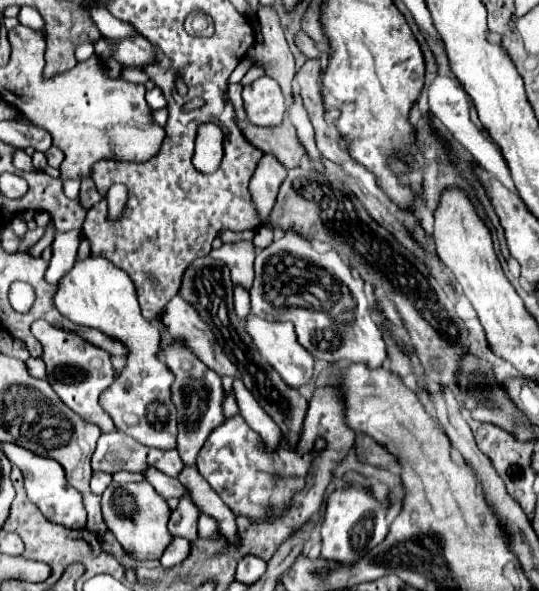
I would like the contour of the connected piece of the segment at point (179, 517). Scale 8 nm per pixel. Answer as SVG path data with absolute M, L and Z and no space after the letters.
M187 494L181 496L179 506L171 512L171 518L169 518L169 532L173 536L195 540L197 538L197 516L199 516L199 510L191 502L191 498Z

